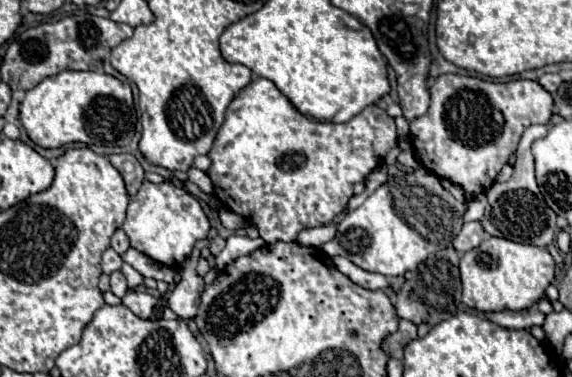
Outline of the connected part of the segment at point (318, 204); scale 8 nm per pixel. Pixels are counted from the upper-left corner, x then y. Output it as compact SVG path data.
M257 78L239 90L229 102L225 122L207 154L211 160L207 176L213 182L213 192L221 206L241 214L249 224L257 226L267 244L295 242L301 230L325 226L341 214L347 200L353 196L353 184L363 182L371 170L383 162L387 152L397 146L397 140L393 118L375 104L343 124L317 122L297 112L271 80Z

